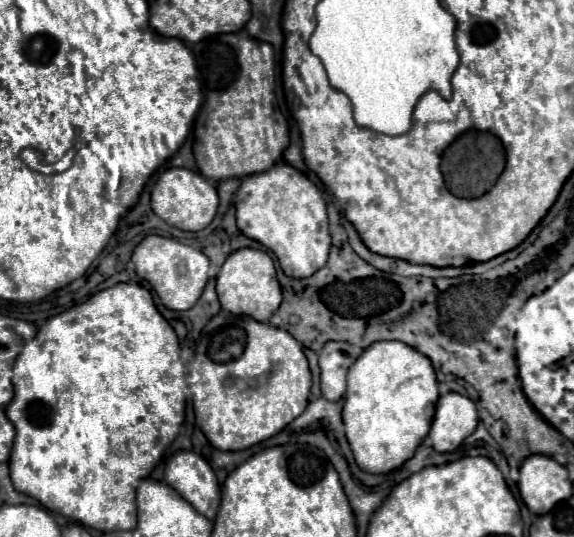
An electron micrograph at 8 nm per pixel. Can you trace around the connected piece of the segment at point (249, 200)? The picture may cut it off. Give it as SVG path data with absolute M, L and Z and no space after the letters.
M278 161L270 171L244 177L234 205L238 229L274 251L286 275L302 279L324 267L330 251L326 203L318 187L296 167Z

